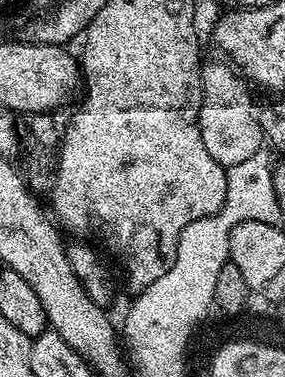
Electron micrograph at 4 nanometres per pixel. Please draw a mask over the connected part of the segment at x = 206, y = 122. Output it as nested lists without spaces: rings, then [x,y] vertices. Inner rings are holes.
[[[222,62],[202,64],[203,96],[199,128],[201,141],[205,141],[205,149],[209,149],[212,157],[222,163],[224,168],[229,168],[253,157],[253,153],[264,146],[265,140],[259,128],[259,111],[251,100],[252,88],[248,80],[230,62]]]

